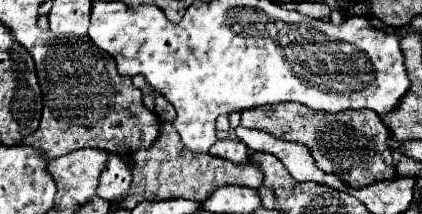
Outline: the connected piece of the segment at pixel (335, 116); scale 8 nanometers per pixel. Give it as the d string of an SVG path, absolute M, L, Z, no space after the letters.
M302 103L260 105L254 109L244 109L240 125L266 131L284 141L304 143L310 147L316 165L326 173L338 175L350 189L362 189L366 185L396 177L392 149L388 147L388 129L380 121L378 113L370 109L326 113L314 111Z

